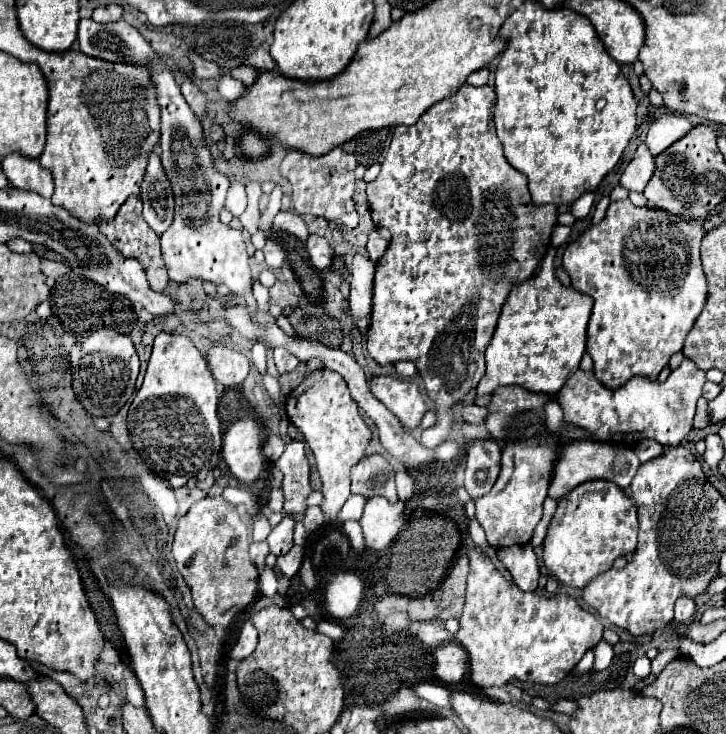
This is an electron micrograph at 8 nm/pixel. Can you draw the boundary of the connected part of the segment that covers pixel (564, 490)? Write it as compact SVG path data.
M576 442L576 444L566 444L564 452L560 456L560 460L556 462L556 470L550 482L550 498L560 500L562 496L566 496L570 490L574 490L576 486L588 482L588 480L610 480L614 484L618 484L620 488L630 486L636 470L640 466L640 460L636 456L636 452L632 448L620 446L620 444L598 444L598 442Z

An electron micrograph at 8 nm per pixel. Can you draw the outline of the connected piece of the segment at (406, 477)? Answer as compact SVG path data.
M403 467L397 470L395 474L398 497L403 502L409 500L415 491L413 477L409 473L409 469Z

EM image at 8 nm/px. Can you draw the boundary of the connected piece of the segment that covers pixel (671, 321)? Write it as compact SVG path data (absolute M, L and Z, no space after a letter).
M626 198L612 202L600 224L586 228L568 244L564 252L564 270L572 278L572 288L594 298L586 350L594 360L596 378L604 386L620 388L638 374L656 380L668 366L670 356L682 350L684 338L702 312L708 294L708 282L700 260L704 234L704 226L696 220L692 222L684 216L672 216L660 208L640 208Z

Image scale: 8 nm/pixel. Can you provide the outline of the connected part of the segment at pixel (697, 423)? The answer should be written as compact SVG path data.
M700 398L700 400L698 400L698 408L696 408L696 416L694 416L694 428L706 428L706 426L708 426L706 400Z

